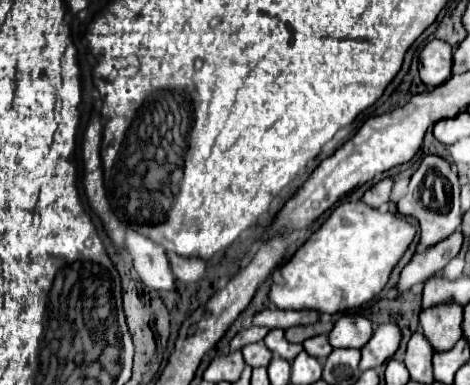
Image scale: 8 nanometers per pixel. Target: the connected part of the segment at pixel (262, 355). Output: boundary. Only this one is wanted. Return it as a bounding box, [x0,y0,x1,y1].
[243,342,273,368]

